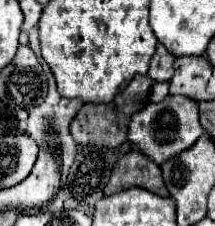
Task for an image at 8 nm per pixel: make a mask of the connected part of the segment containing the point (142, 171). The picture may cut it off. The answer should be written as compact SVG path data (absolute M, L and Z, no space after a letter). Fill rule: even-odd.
M137 150L121 156L115 162L111 178L109 178L107 186L103 188L103 192L115 194L115 192L121 192L121 190L133 188L133 186L145 188L157 196L169 196L163 180L161 180L161 168Z

